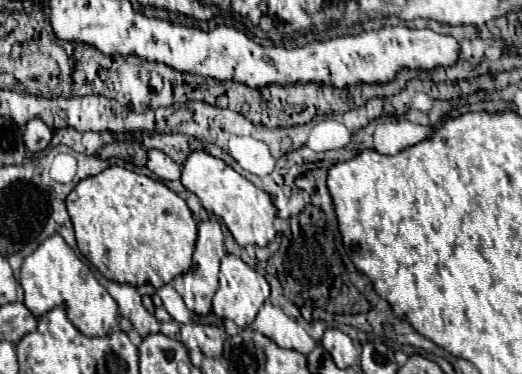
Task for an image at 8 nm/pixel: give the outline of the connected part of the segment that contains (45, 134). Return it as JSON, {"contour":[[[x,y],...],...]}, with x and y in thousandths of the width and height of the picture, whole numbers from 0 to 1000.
{"contour":[[[63,316],[52,326],[52,342],[48,342],[48,358],[44,358],[44,374],[48,374],[48,390],[56,396],[56,406],[79,406],[94,390],[102,369],[102,348],[75,316]]]}

